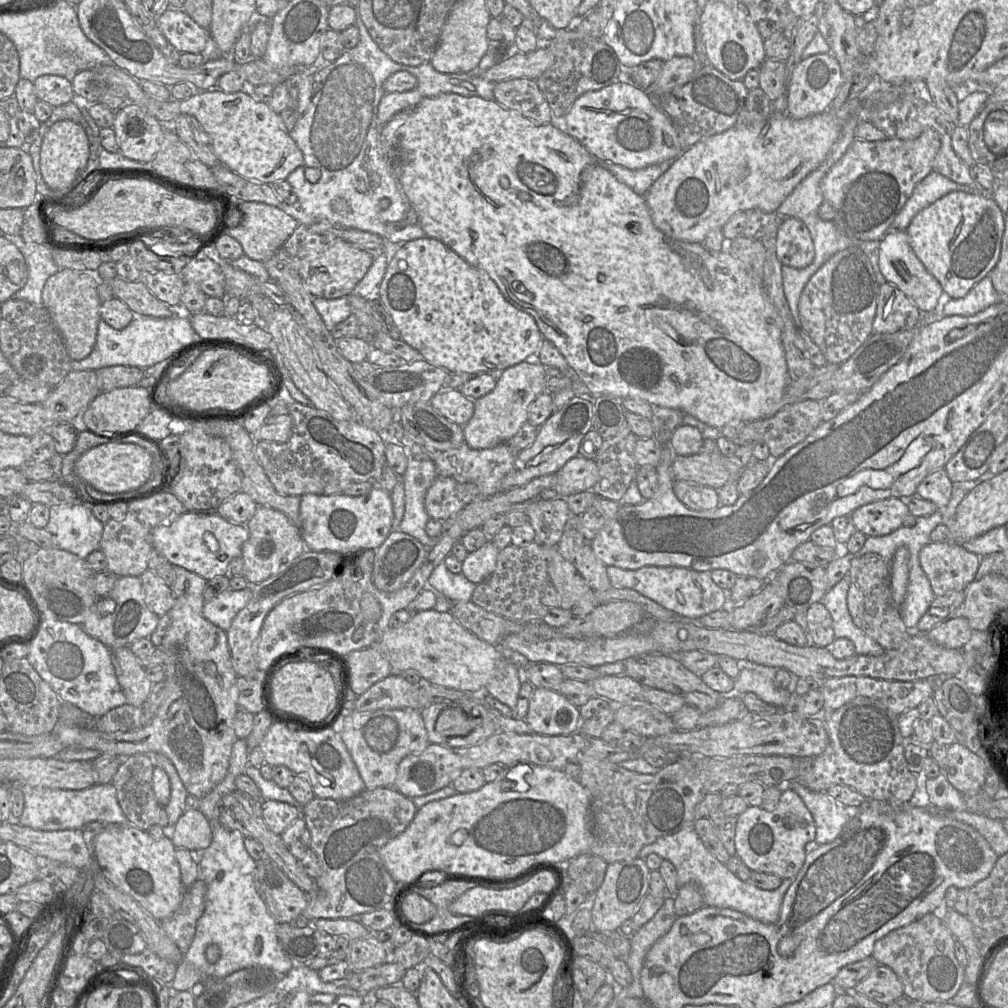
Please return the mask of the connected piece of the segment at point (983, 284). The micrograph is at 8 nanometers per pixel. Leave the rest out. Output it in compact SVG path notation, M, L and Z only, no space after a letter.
M989 275L982 278L975 286L962 298L944 300L943 315L963 315L970 316L985 310L989 306L999 301L999 295L995 290Z

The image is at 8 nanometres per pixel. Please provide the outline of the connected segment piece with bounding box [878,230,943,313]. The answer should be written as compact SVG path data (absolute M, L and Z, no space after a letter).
M906 230L888 231L880 241L878 253L879 267L886 282L897 286L922 313L933 311L943 294L943 288L916 256L910 245Z

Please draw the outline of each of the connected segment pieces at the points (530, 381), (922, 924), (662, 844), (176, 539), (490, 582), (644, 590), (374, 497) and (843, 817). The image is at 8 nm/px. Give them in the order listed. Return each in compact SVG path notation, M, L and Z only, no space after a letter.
M523 361L503 370L495 388L474 401L473 416L463 426L464 442L473 449L487 449L508 443L528 422L529 407L545 391L545 382L545 367L541 363Z
M928 913L912 923L895 929L874 944L872 957L891 968L900 979L903 994L911 1001L946 1002L964 983L965 972L954 953L955 938L945 922Z
M694 823L685 824L678 832L662 836L644 846L638 857L644 860L652 853L670 861L675 866L679 887L688 883L697 885L702 892L705 906L733 909L765 924L777 922L784 895L794 881L791 878L782 879L782 884L776 890L763 890L749 881L740 880L707 850L695 831Z
M187 511L153 530L153 548L172 565L211 580L226 575L231 560L241 556L242 545L248 537L247 524L232 523L216 512Z
M532 542L527 546L508 545L499 550L492 575L477 584L471 601L484 610L516 622L543 621L547 607L541 603L542 593L549 580L543 546Z
M607 566L607 575L612 587L635 590L664 608L690 620L698 619L721 609L732 610L737 605L730 601L728 592L713 581L709 571L658 566L644 566L632 570Z
M374 486L366 495L345 494L301 496L301 535L308 550L354 555L362 550L377 550L392 531L391 493Z
M798 781L790 782L785 787L791 788L810 811L816 826L814 845L834 841L841 834L848 821L860 810L860 806L842 805L826 792L812 791Z

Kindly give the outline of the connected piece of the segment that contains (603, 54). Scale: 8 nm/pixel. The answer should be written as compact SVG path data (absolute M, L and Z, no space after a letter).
M576 30L557 31L553 40L537 39L538 48L545 47L552 52L554 63L535 80L552 110L553 120L563 119L581 95L619 81L620 73L625 70L615 51L601 38L579 34Z

